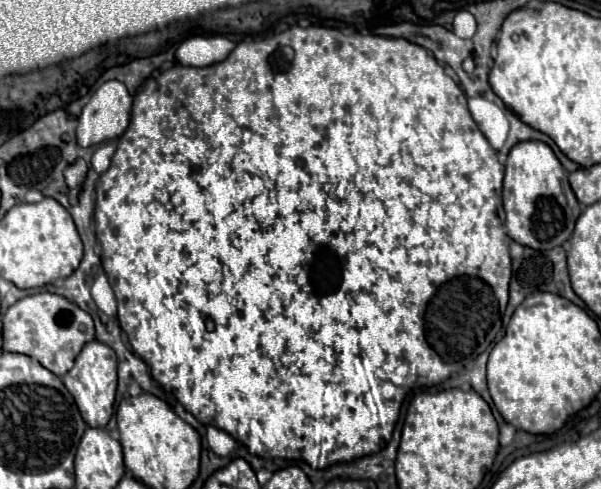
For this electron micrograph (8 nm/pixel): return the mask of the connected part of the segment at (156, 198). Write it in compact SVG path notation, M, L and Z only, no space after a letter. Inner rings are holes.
M311 25L309 28L293 26L285 30L279 36L259 36L255 39L242 41L237 48L227 56L227 60L207 66L207 68L185 68L185 66L173 66L167 72L161 72L159 78L149 78L133 102L133 116L131 124L125 130L125 134L119 138L117 152L111 160L111 166L107 172L101 174L97 182L97 206L95 206L95 222L97 222L97 240L101 244L101 262L105 268L105 274L109 278L109 284L113 286L113 292L117 296L119 304L119 324L121 330L127 334L135 354L139 354L151 368L151 376L165 386L167 392L173 392L173 396L185 406L187 412L191 412L201 424L215 426L229 436L233 436L237 442L245 444L247 450L255 456L273 456L273 458L285 458L285 460L303 460L311 468L325 470L337 462L353 462L363 456L377 454L381 446L385 446L391 440L395 422L399 418L403 402L421 388L437 386L445 382L449 376L457 374L465 360L473 360L477 354L485 352L497 332L501 330L501 318L507 308L509 300L509 280L511 280L511 258L509 258L509 236L505 234L503 222L505 213L501 201L503 188L503 174L505 168L497 160L497 152L491 148L487 138L479 132L475 126L469 110L467 110L467 98L463 90L445 74L443 66L437 64L437 60L421 46L407 42L405 38L384 37L379 35L354 32L347 35L340 29L327 28ZM283 46L293 48L293 58L285 60L281 54ZM207 284L215 284L215 292L207 292ZM279 366L285 366L291 370L291 374L277 374L281 372Z

